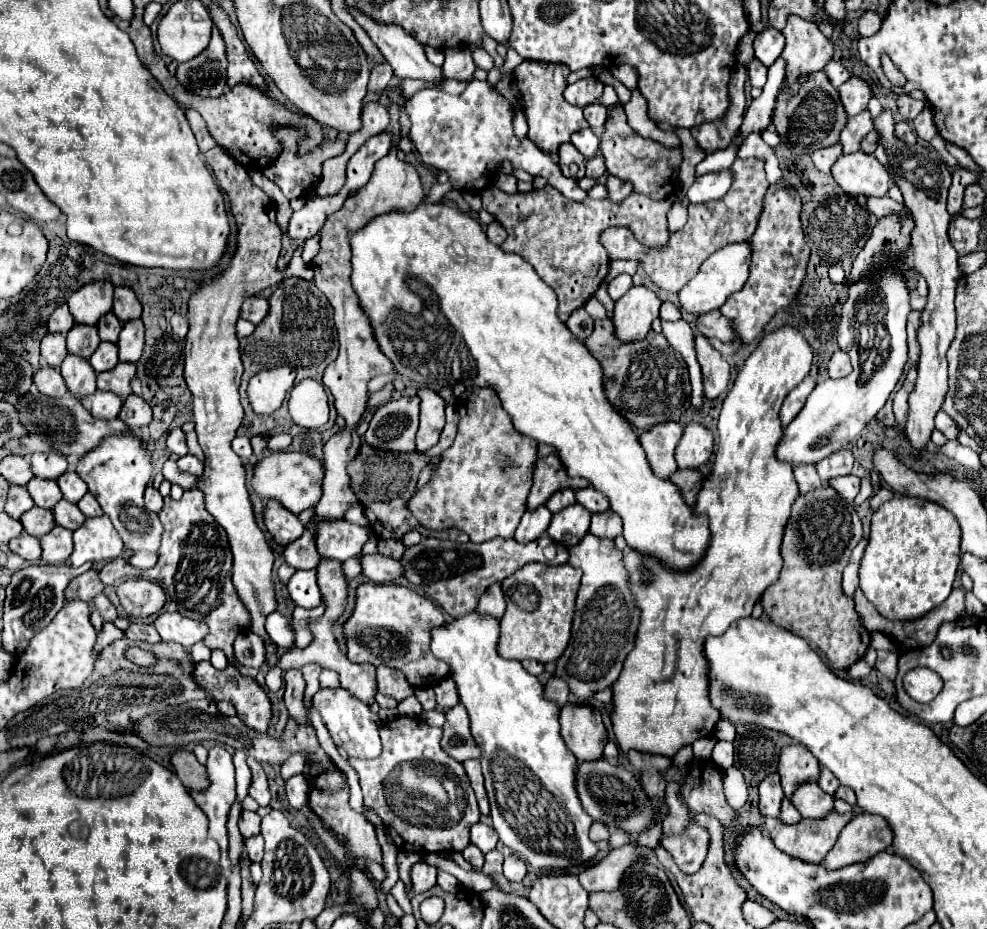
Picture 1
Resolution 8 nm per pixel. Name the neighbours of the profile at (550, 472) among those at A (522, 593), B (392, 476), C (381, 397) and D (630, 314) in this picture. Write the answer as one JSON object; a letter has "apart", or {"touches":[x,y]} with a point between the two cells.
{"A":"apart","B":"apart","C":"apart","D":"apart"}

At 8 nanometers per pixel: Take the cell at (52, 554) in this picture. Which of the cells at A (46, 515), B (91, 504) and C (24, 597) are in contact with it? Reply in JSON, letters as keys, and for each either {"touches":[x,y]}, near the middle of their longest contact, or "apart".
{"A":{"touches":[47,532]},"B":"apart","C":{"touches":[52,563]}}

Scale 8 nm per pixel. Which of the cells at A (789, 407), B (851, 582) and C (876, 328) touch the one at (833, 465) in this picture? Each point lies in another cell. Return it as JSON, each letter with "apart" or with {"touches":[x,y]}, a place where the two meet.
{"A":"apart","B":"apart","C":{"touches":[831,455]}}

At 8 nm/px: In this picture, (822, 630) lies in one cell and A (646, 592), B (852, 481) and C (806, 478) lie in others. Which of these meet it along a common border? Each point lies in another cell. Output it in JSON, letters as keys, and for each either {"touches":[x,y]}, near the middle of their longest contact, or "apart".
{"A":{"touches":[780,548]},"B":{"touches":[839,494]},"C":{"touches":[811,490]}}

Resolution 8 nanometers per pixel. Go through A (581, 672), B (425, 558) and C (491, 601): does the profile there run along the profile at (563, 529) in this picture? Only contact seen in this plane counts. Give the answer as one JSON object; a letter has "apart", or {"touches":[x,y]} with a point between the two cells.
{"A":{"touches":[578,542]},"B":{"touches":[556,540]},"C":"apart"}

